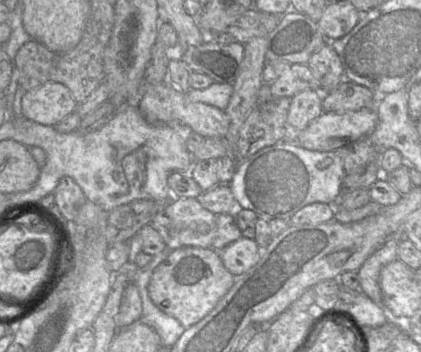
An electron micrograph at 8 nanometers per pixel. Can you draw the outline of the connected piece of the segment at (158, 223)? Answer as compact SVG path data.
M178 198L167 203L151 225L171 250L211 248L217 231L216 215L204 208L198 198Z

